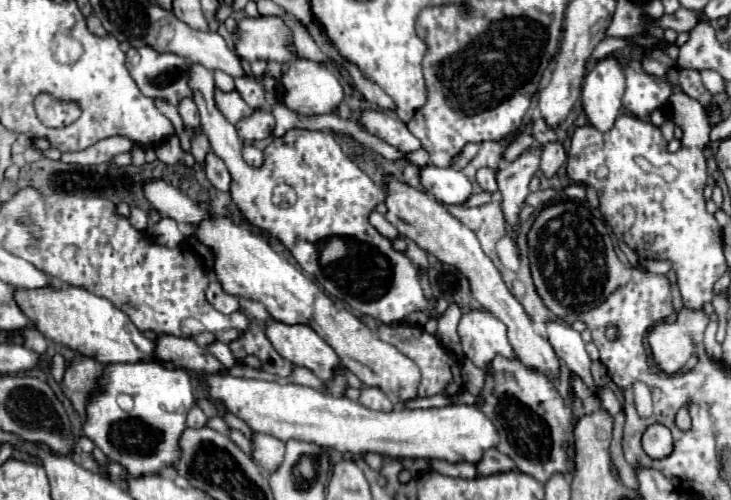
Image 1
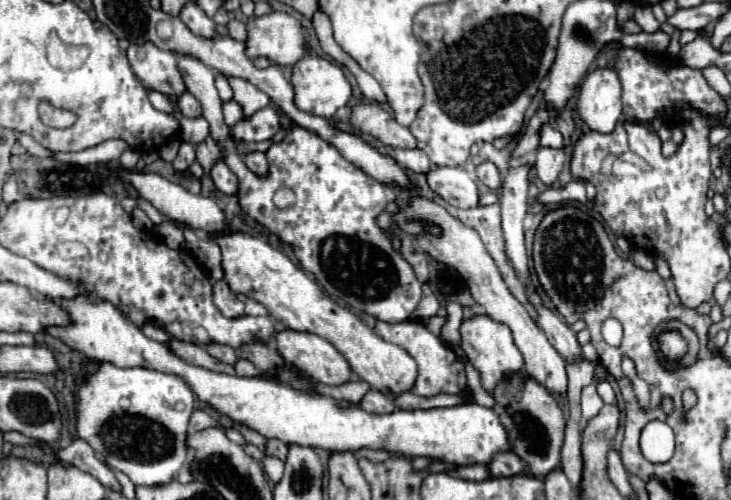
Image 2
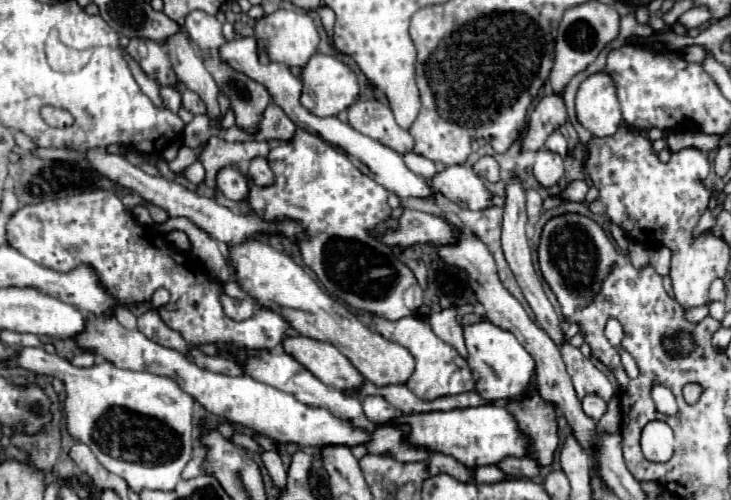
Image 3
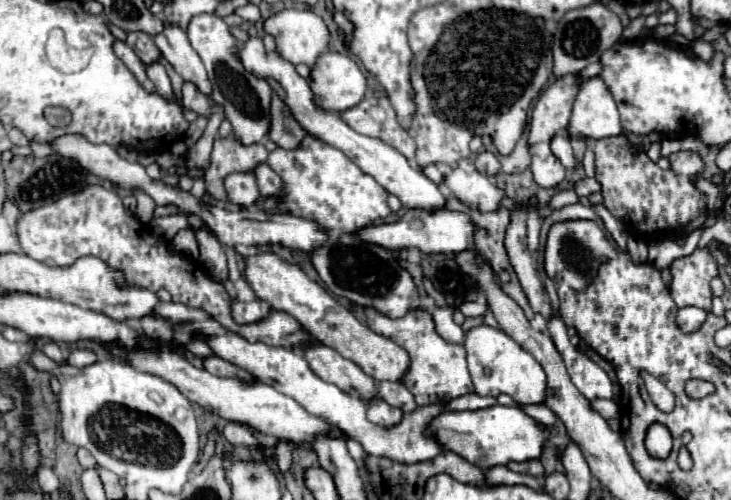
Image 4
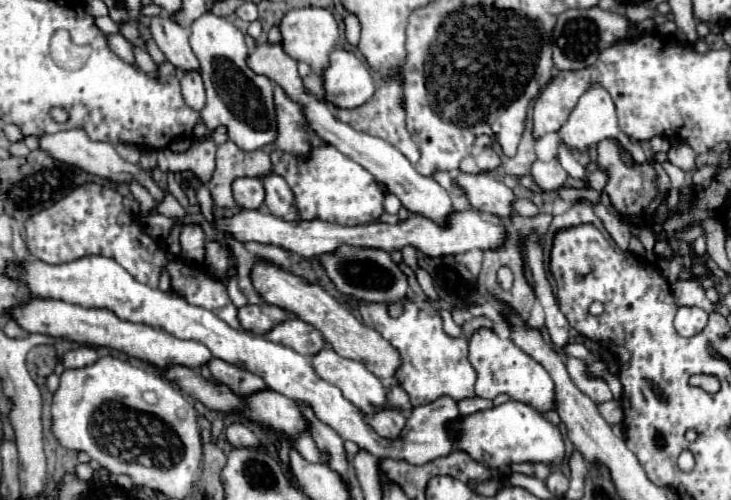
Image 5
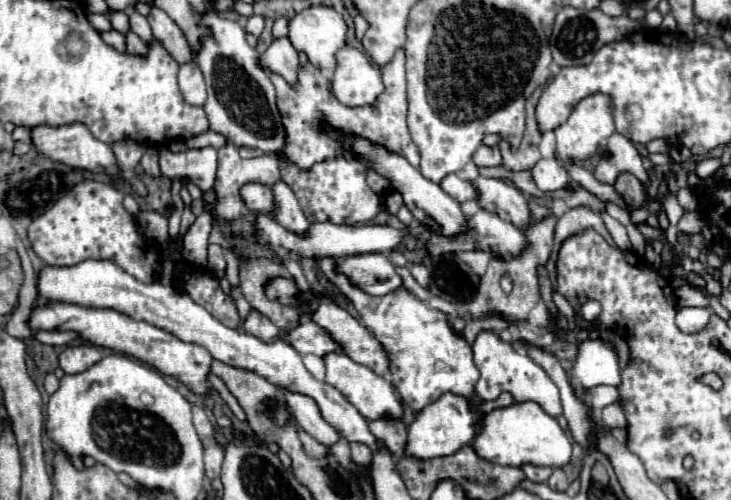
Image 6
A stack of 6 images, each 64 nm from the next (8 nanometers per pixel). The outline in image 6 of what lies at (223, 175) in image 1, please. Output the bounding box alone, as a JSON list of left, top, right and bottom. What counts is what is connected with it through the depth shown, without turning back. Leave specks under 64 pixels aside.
[240,184,274,214]

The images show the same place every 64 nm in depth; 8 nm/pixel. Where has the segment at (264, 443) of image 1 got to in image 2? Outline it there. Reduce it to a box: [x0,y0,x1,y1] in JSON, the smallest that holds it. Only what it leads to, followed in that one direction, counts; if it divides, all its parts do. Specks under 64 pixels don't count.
[266,438,288,460]

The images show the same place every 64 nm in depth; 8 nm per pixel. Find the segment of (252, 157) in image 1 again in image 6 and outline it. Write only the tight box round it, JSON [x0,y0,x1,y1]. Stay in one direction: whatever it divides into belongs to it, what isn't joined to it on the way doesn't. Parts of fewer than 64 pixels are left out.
[272,180,310,234]

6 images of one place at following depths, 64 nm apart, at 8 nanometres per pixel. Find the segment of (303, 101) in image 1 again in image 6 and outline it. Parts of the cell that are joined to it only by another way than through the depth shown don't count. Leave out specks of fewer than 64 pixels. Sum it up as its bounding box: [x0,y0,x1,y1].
[332,46,384,106]

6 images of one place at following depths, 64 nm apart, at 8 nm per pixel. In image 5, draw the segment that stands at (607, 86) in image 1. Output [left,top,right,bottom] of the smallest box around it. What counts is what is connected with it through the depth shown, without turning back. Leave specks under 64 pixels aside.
[558,84,649,163]

